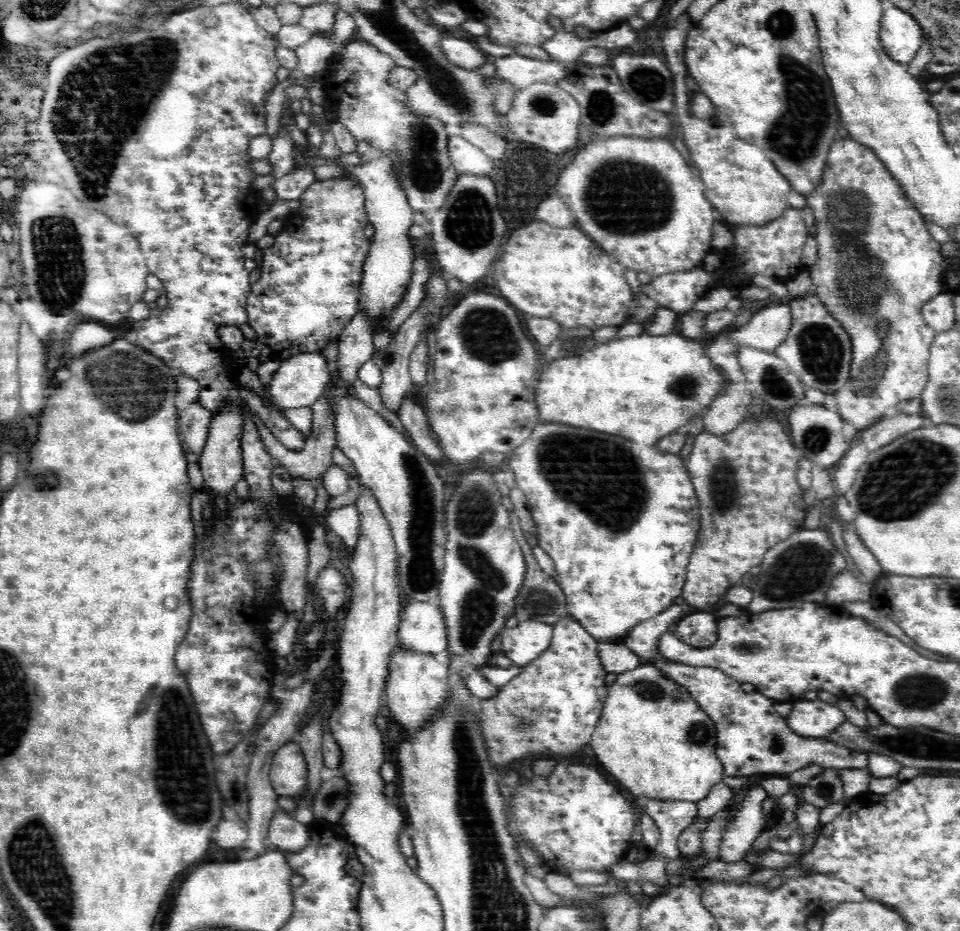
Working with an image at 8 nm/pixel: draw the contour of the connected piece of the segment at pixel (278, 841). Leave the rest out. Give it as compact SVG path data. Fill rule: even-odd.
M278 810L270 820L266 840L280 850L295 852L308 846L310 829L307 823L298 823L292 813Z

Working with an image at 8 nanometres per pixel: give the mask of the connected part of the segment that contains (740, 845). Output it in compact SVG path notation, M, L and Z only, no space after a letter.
M754 783L743 793L719 845L719 860L738 862L746 857L754 840L763 832L762 802L768 798L767 793L758 783Z

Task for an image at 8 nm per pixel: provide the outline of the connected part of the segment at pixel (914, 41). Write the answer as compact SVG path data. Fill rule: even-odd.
M885 5L880 40L885 53L892 60L906 65L923 47L926 36L912 15L892 5Z

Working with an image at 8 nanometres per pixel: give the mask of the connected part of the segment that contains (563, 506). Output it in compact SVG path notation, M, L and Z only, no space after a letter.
M539 423L532 435L525 442L506 456L506 466L516 476L516 483L527 498L527 507L532 515L537 530L538 546L552 558L555 564L554 579L561 586L567 602L569 616L577 620L590 633L596 642L619 641L624 634L643 620L650 620L660 612L672 607L674 600L681 595L687 582L687 568L689 559L699 539L700 505L687 466L680 456L664 454L666 460L662 462L662 470L650 470L642 466L638 454L632 450L634 442L626 438L616 438L606 432L592 432L582 428L562 428L553 423Z

